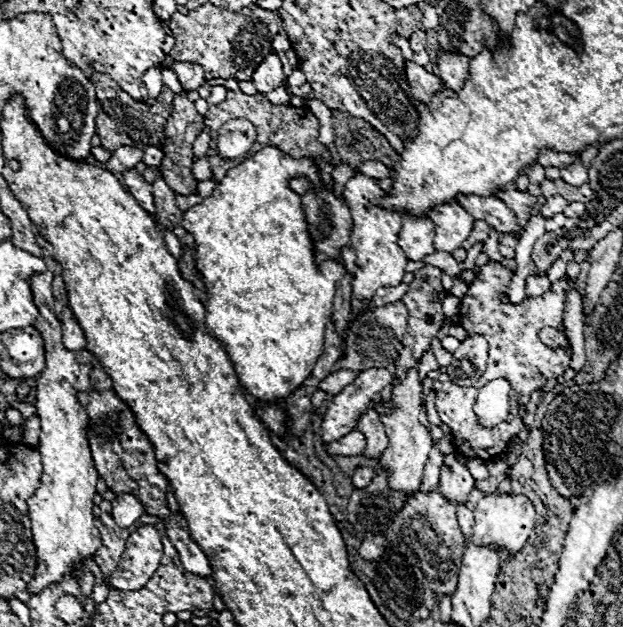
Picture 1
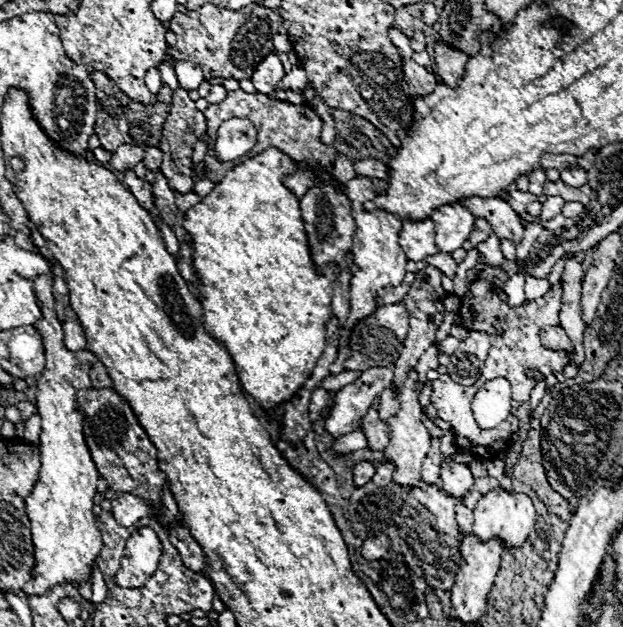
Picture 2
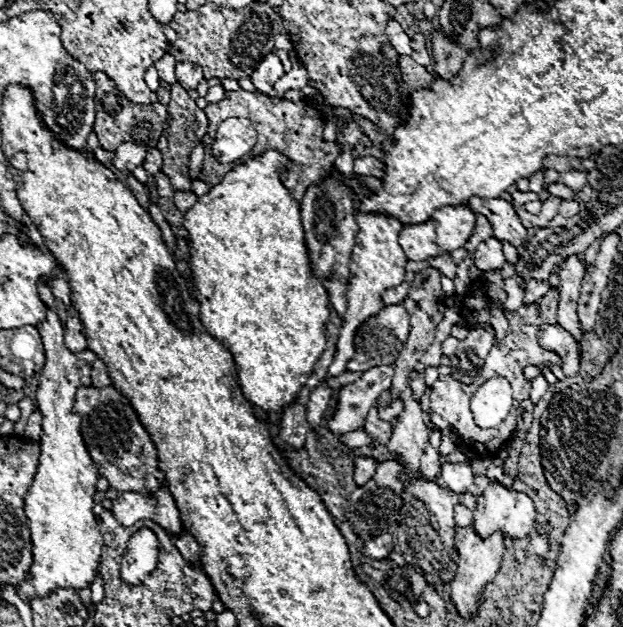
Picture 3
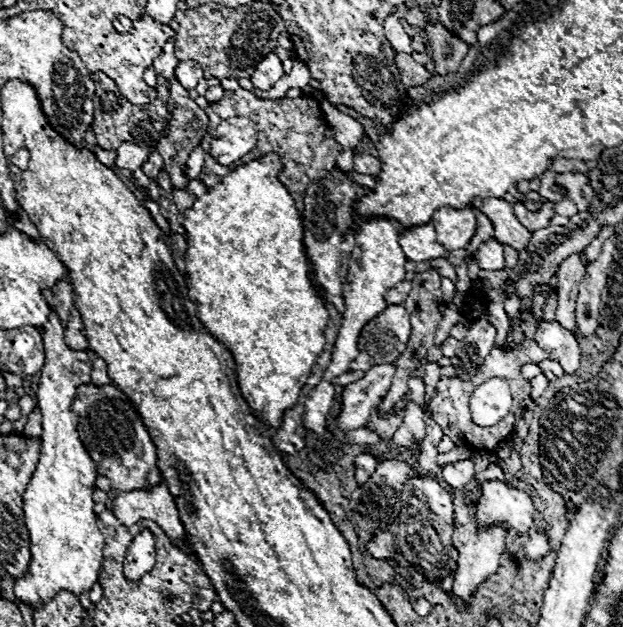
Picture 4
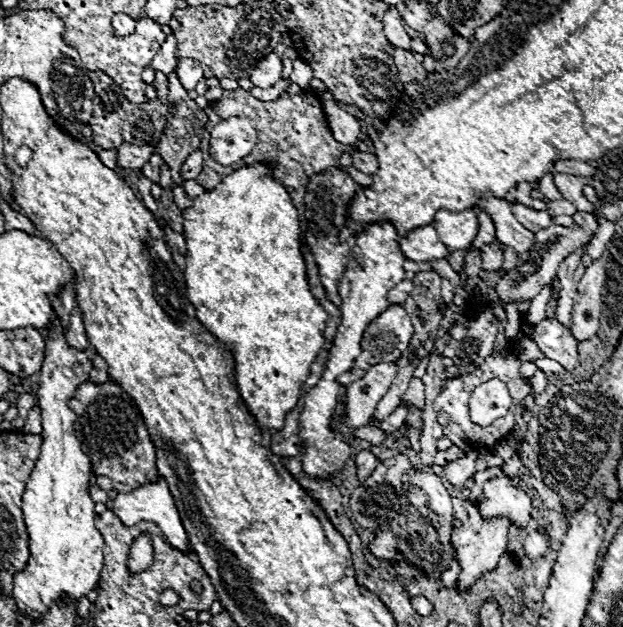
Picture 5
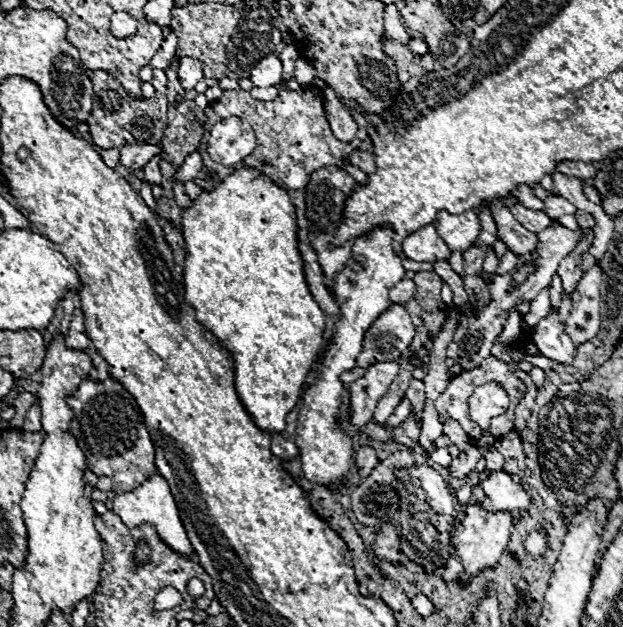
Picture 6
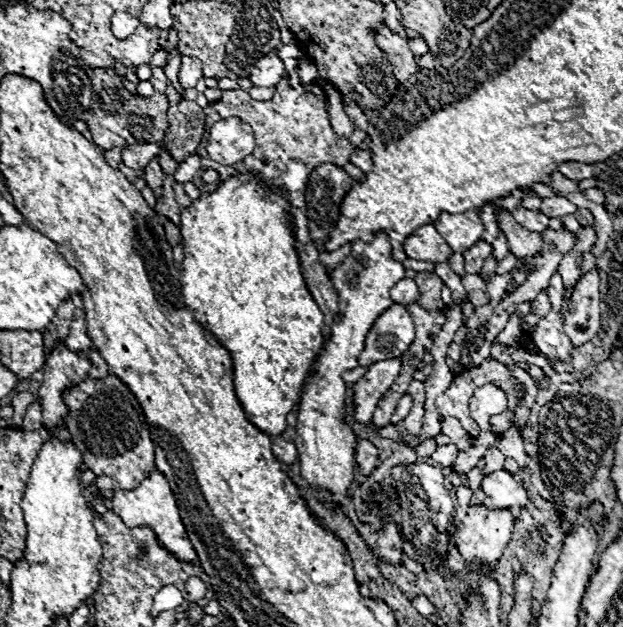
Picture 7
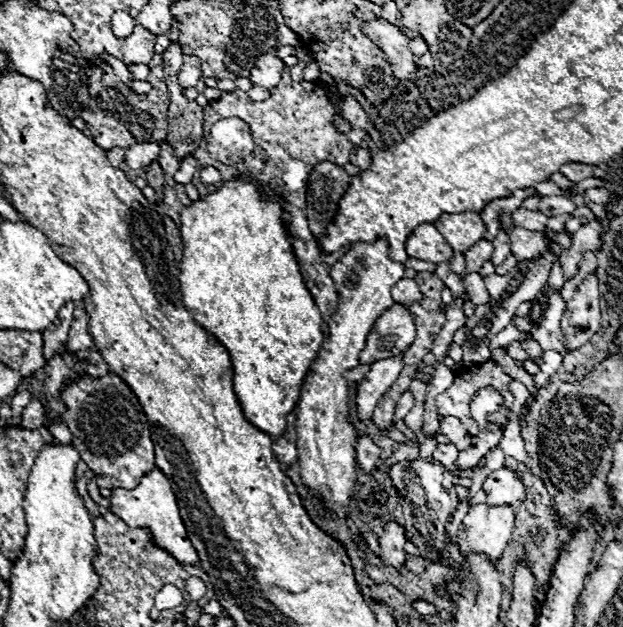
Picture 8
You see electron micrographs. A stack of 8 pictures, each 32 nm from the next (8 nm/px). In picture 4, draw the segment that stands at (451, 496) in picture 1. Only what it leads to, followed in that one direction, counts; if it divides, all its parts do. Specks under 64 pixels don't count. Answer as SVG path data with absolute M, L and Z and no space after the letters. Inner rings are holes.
M472 458L458 460L458 462L442 466L442 478L452 488L464 490L472 482L472 478L474 478L474 462L472 462Z

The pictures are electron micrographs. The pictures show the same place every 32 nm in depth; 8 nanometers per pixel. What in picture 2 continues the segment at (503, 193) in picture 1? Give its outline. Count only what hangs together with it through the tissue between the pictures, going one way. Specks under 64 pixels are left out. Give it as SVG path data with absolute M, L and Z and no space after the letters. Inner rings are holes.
M508 190L508 198L506 202L510 202L510 206L520 214L520 212L526 212L526 206L530 202L538 200L536 194L530 194L530 192L520 192L520 190Z

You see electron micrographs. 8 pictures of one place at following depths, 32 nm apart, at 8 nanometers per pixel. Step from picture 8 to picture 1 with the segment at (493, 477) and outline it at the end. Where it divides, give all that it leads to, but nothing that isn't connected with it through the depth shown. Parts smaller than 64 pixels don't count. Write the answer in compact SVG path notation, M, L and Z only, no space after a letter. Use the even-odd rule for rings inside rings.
M486 494L478 506L474 508L474 526L472 526L472 540L476 544L498 544L502 550L508 550L510 554L518 552L536 522L536 512L534 506L530 502L530 498L526 498L524 494Z

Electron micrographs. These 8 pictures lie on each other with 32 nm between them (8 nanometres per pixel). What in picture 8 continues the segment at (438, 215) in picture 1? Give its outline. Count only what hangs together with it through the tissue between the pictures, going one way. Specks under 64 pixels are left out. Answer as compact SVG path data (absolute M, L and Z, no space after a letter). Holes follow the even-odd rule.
M464 212L460 216L440 216L438 224L434 226L446 238L454 252L470 250L488 232L484 220L476 212Z

